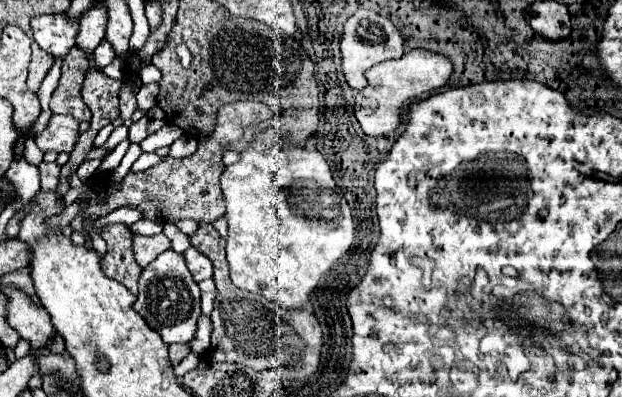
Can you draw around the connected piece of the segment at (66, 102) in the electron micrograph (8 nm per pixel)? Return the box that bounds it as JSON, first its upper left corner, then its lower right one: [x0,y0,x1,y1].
[50,46,92,122]

